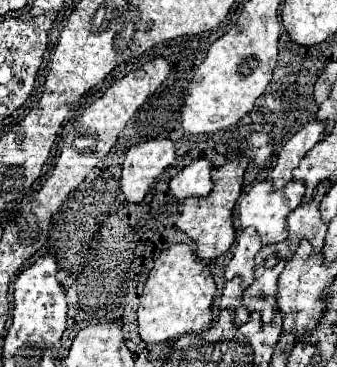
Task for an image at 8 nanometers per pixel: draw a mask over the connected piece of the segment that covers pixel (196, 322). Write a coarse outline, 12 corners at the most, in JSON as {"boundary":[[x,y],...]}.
{"boundary":[[190,246],[164,250],[138,306],[146,344],[212,324],[216,284]]}

